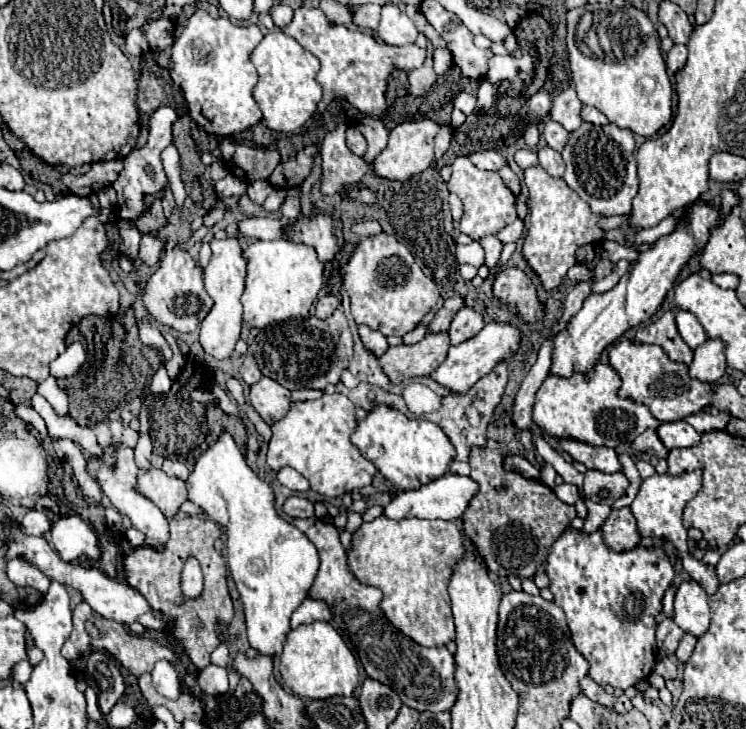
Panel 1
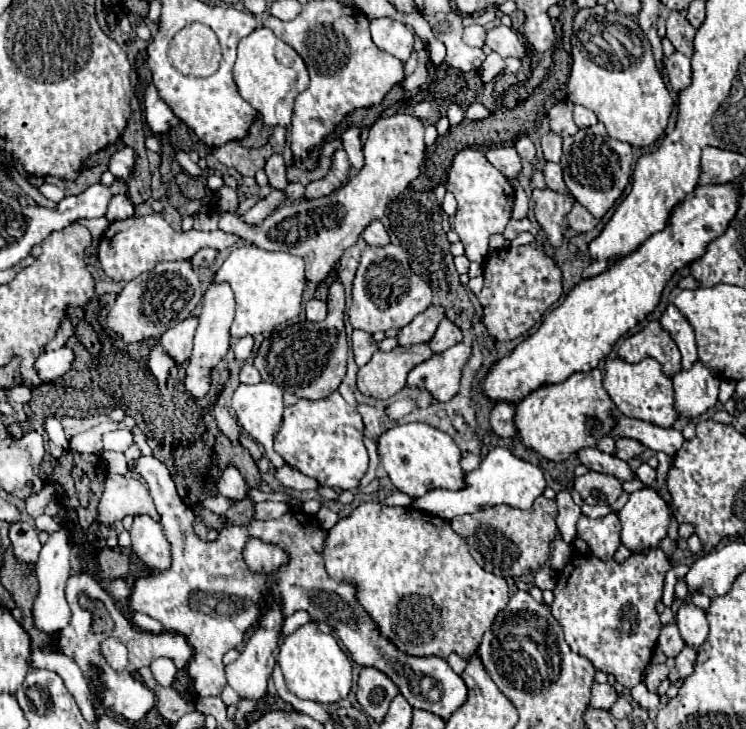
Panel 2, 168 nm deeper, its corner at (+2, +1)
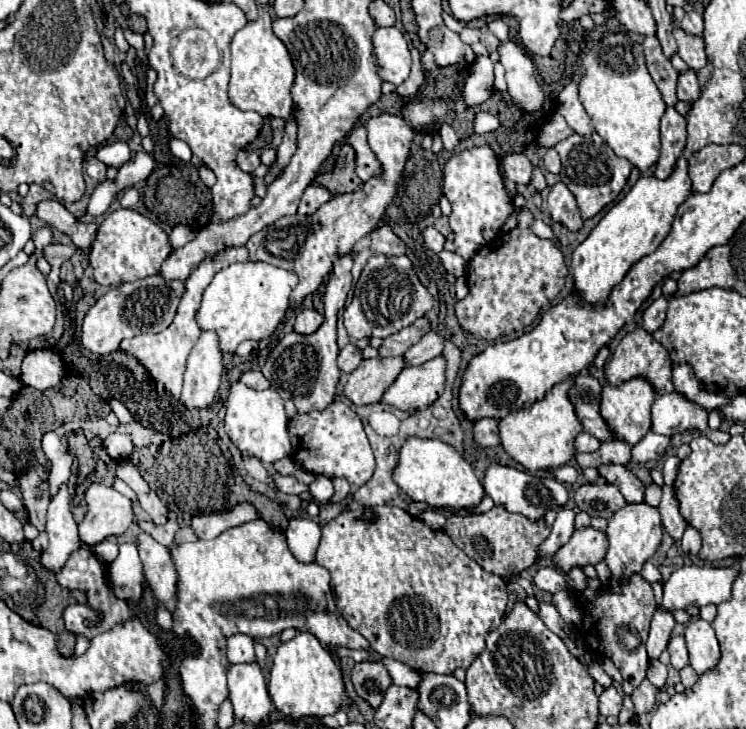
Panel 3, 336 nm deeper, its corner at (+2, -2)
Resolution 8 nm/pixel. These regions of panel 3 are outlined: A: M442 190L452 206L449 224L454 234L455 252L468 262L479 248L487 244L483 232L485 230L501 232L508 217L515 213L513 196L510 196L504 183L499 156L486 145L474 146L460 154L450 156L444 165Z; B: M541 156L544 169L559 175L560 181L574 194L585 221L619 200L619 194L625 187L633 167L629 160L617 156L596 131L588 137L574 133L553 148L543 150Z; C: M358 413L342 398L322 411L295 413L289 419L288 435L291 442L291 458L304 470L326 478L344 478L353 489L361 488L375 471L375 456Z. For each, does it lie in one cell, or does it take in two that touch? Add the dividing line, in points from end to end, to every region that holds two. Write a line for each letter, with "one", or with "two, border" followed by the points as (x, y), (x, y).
A: one
B: two, border (554, 147), (560, 158), (559, 174)
C: one

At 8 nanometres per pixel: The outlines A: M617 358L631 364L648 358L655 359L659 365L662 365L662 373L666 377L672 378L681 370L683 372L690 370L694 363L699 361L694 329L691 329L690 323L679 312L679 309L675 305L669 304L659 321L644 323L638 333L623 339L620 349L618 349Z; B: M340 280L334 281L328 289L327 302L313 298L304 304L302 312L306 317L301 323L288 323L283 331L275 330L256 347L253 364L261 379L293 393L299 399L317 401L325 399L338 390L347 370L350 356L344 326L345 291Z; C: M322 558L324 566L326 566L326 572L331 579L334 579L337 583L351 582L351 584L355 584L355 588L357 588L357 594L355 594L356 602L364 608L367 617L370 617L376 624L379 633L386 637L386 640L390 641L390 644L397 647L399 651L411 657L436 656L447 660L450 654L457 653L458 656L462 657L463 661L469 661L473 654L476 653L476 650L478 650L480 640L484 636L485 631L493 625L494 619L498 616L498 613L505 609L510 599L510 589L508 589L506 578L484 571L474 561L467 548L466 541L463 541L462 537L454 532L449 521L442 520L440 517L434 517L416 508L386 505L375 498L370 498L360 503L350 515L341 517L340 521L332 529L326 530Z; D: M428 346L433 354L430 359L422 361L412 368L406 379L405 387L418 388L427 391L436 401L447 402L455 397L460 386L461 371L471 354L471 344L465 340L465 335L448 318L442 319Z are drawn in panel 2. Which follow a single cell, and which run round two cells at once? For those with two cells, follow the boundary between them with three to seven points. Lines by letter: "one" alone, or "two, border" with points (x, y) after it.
A: two, border (659, 321), (659, 326), (677, 346), (680, 354), (681, 369)
B: two, border (327, 302), (326, 316), (322, 320), (316, 322), (304, 320)
C: one
D: two, border (465, 340), (456, 342), (443, 351), (433, 354)

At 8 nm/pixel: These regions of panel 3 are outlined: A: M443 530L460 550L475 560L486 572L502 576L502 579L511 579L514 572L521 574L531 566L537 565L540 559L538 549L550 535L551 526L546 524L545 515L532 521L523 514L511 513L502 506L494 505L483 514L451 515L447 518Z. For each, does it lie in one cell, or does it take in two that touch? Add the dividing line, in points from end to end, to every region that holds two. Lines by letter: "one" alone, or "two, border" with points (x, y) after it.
A: one

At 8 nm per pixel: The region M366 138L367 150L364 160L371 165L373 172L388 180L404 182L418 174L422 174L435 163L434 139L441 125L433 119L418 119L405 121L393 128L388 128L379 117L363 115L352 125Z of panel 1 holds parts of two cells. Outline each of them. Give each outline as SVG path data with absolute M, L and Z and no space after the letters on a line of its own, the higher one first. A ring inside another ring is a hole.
M363 115L352 126L366 138L367 150L363 158L372 165L382 150L388 147L390 128L386 127L381 118L368 115Z
M418 119L418 121L405 121L398 126L390 128L388 147L382 150L371 165L373 172L388 180L404 182L418 174L422 174L429 166L435 163L434 139L441 125L433 119Z

